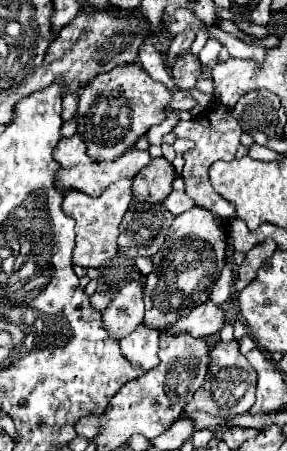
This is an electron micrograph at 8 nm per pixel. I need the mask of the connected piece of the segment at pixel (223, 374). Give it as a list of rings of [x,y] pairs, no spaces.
[[[216,342],[210,348],[210,364],[208,364],[208,376],[204,384],[196,390],[194,398],[184,408],[186,412],[208,412],[214,416],[230,416],[230,414],[244,414],[250,410],[254,394],[256,394],[256,370],[248,364],[248,360],[240,354],[238,342]]]

